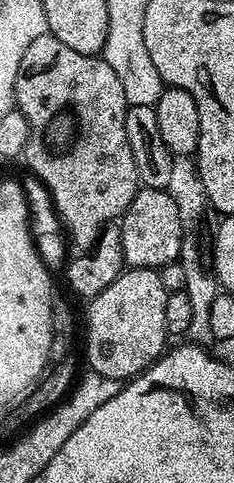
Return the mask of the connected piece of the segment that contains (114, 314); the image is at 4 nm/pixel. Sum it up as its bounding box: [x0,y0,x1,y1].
[87,266,169,380]

